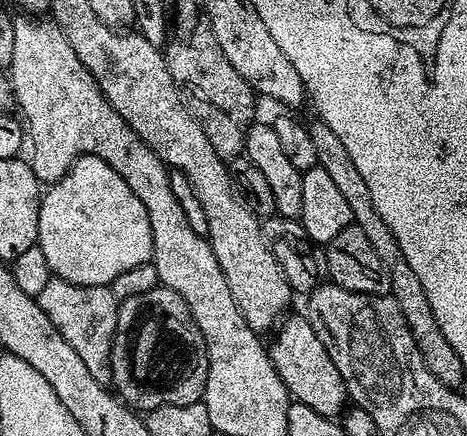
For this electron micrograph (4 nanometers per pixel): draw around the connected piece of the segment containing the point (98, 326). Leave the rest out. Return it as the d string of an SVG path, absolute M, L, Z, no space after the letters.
M58 280L47 282L43 294L36 298L37 304L55 322L55 330L71 342L75 354L83 358L87 370L91 370L91 378L100 384L108 385L113 379L111 374L111 346L113 335L117 329L117 310L119 302L115 298L112 287L109 286L79 286L75 282Z

